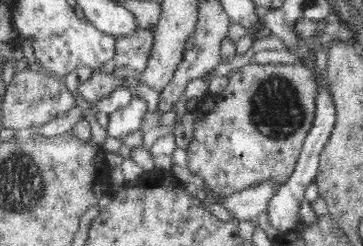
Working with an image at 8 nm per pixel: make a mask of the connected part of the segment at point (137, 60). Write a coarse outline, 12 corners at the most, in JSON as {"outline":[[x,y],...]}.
{"outline":[[150,31],[115,37],[115,54],[101,71],[142,71],[152,51]]}

